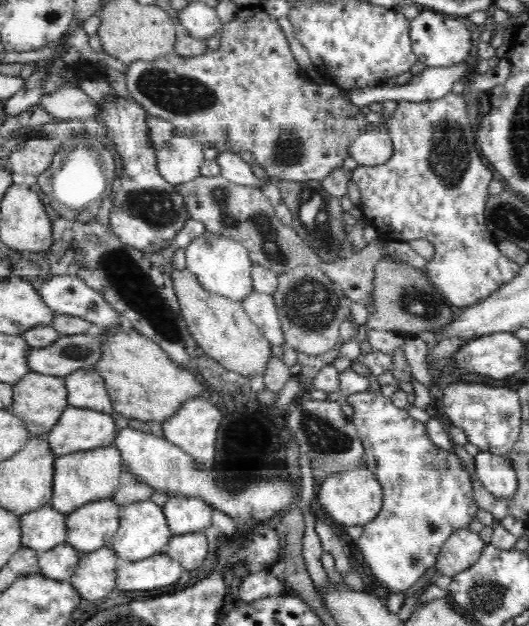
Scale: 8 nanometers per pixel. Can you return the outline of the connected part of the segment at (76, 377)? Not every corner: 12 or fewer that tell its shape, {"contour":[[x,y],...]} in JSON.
{"contour":[[96,369],[63,377],[69,406],[111,414],[112,401]]}

